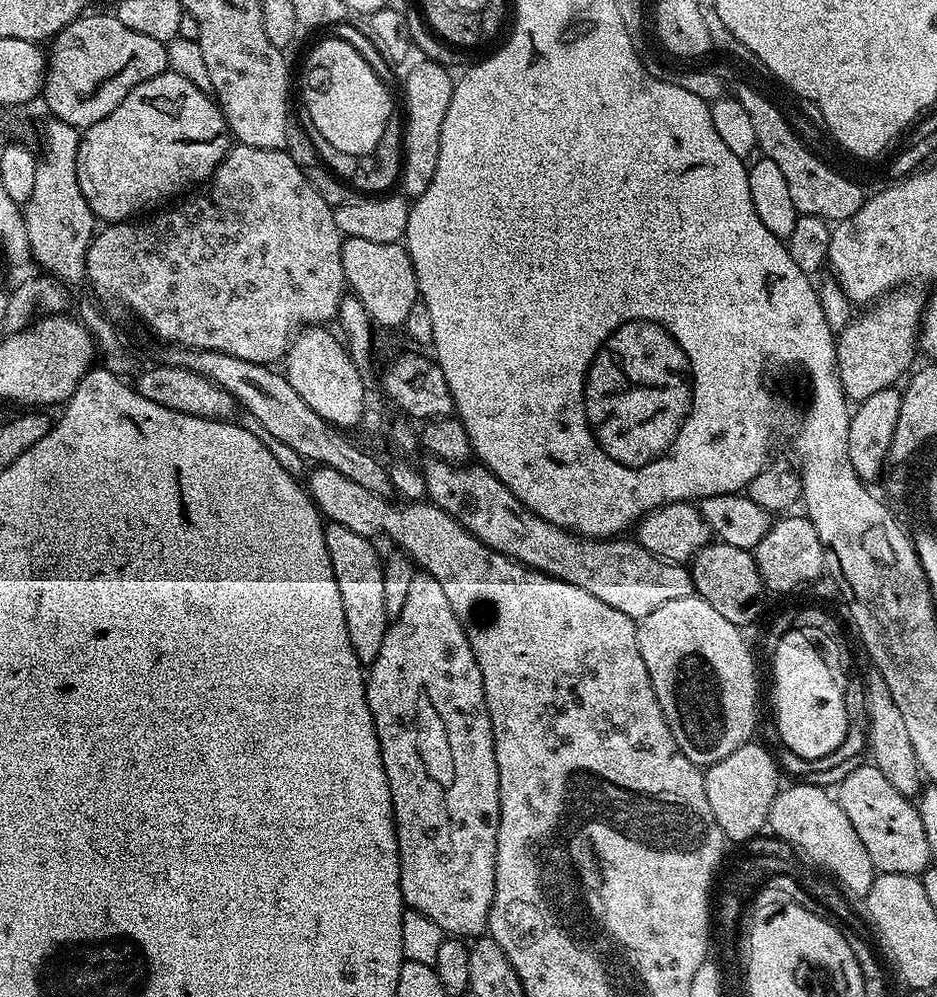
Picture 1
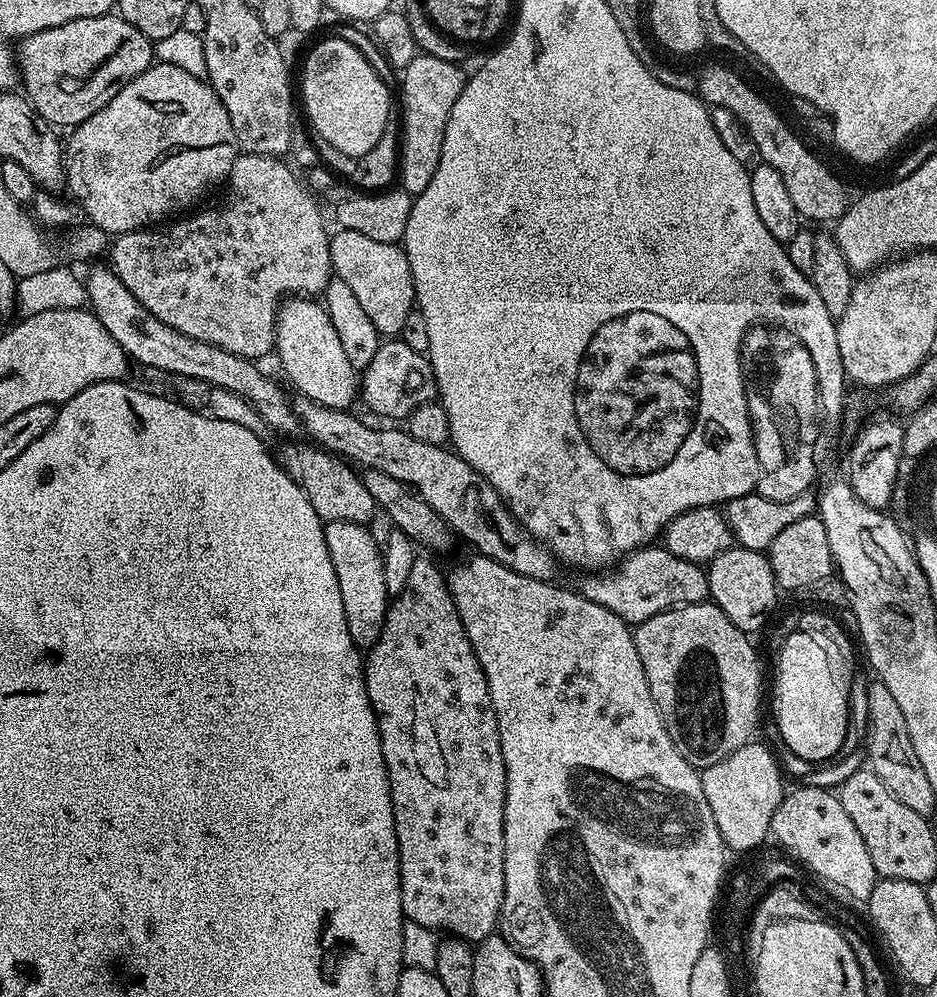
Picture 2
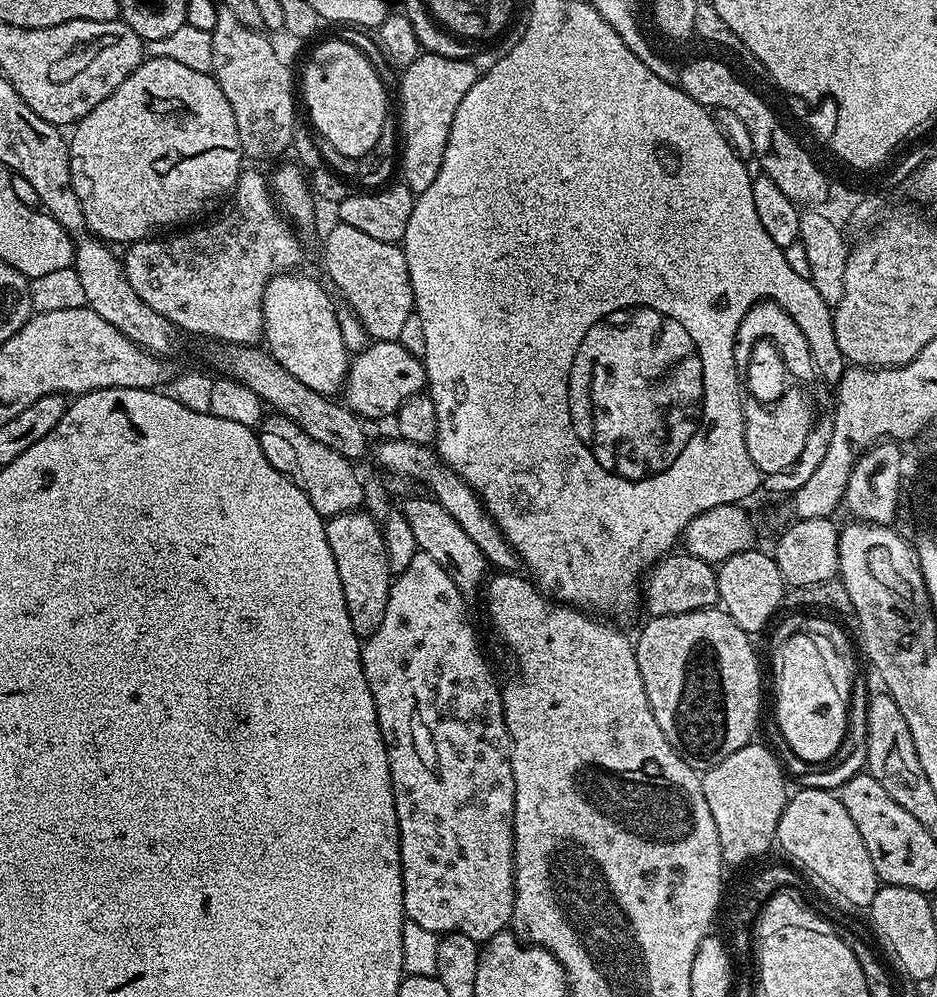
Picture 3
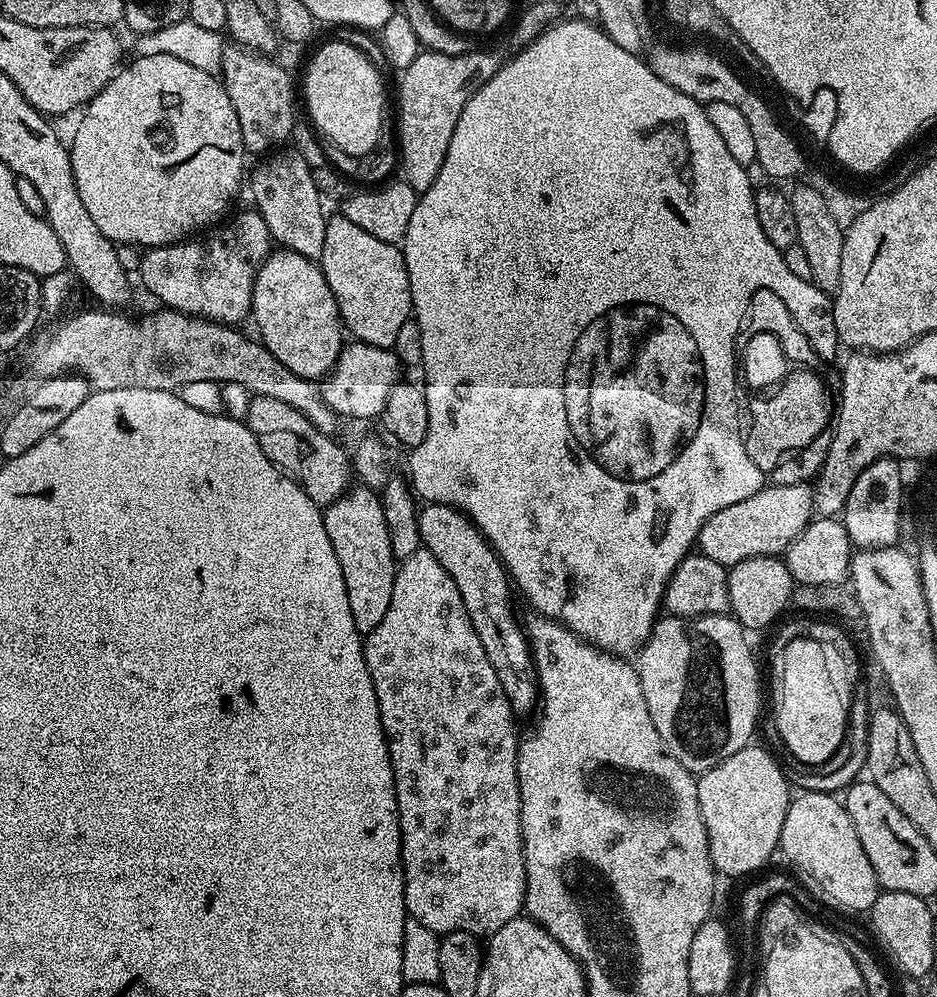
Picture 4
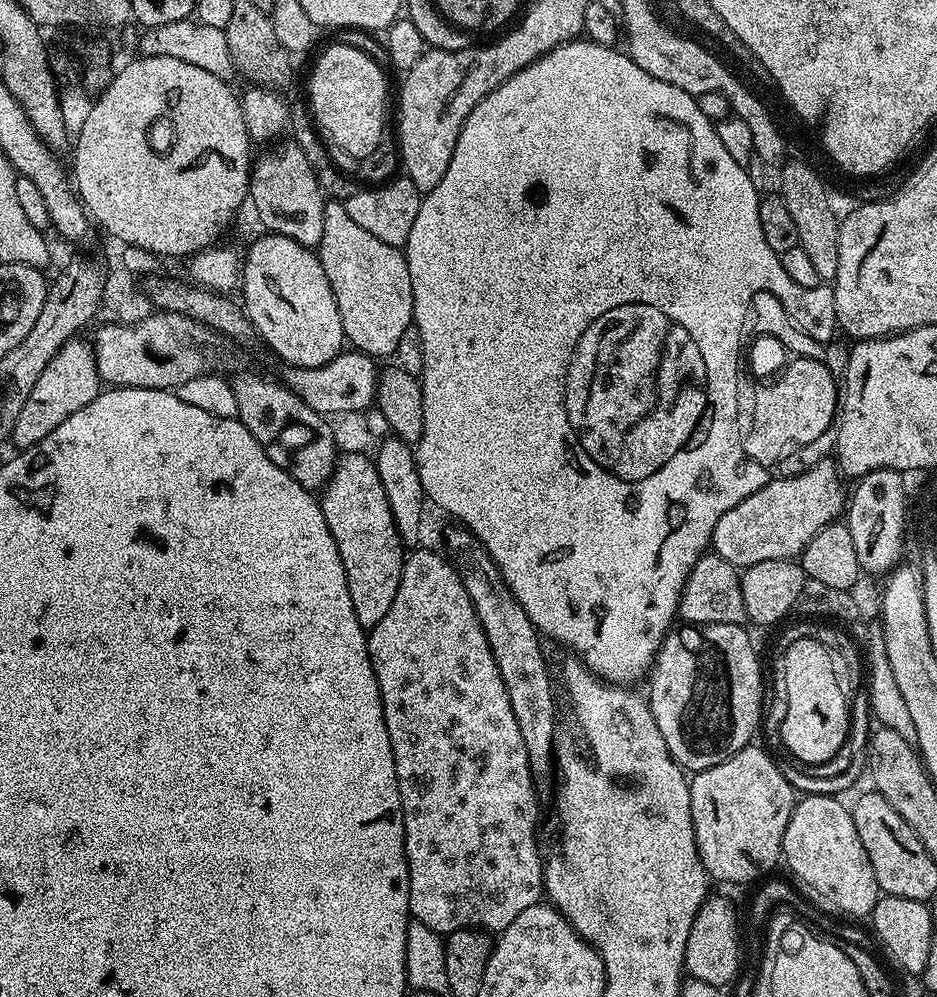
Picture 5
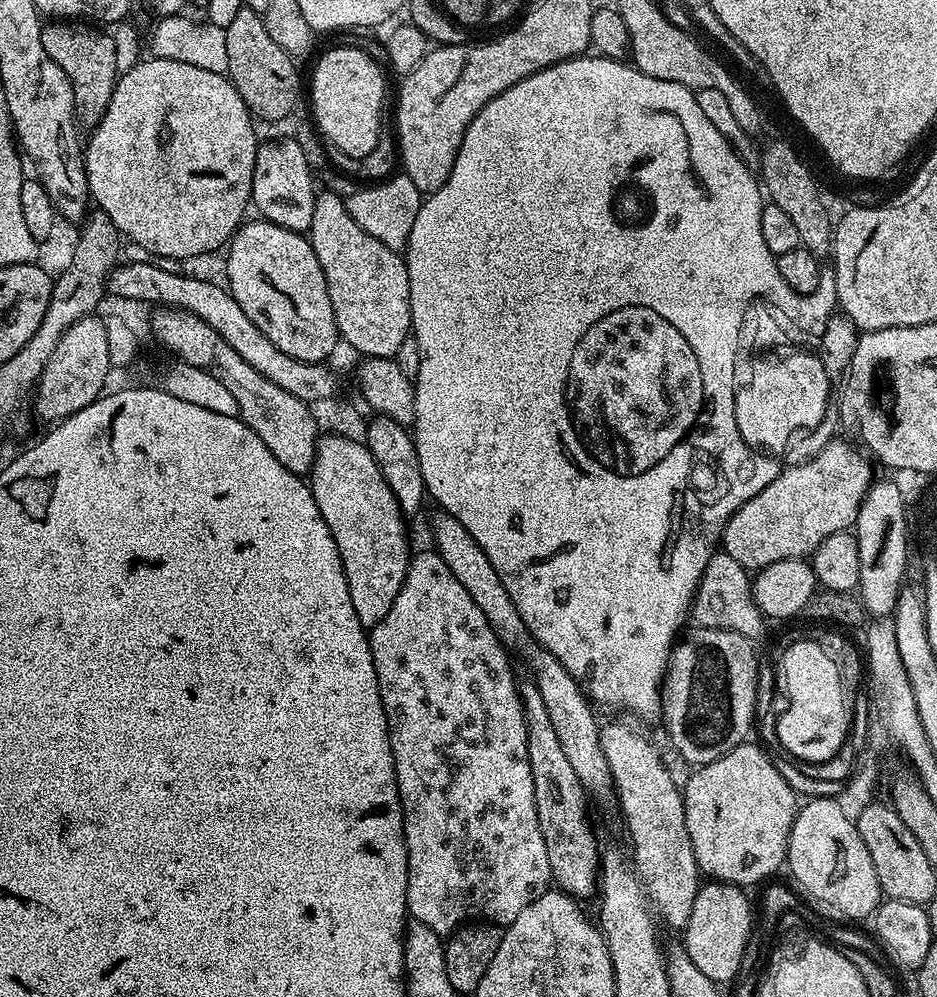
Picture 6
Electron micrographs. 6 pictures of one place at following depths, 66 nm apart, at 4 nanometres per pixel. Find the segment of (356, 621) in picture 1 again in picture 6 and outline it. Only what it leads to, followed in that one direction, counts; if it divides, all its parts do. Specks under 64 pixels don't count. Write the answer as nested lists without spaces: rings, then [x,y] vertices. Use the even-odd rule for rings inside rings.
[[[324,434],[317,439],[310,487],[338,546],[354,614],[358,614],[358,622],[362,622],[364,629],[370,630],[386,618],[404,585],[410,559],[404,512],[390,486],[386,486],[386,478],[382,478],[382,470],[374,462],[367,443],[350,438]]]

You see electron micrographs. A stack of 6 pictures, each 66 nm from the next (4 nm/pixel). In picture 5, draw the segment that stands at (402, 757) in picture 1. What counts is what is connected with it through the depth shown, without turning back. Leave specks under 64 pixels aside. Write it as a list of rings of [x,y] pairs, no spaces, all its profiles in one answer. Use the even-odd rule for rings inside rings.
[[[417,547],[405,555],[398,594],[394,594],[394,602],[390,602],[390,610],[386,610],[382,622],[378,622],[367,633],[368,653],[372,669],[378,678],[386,730],[390,734],[390,746],[394,750],[398,794],[402,798],[404,853],[410,878],[408,911],[411,919],[422,922],[430,926],[430,930],[441,934],[457,932],[460,928],[478,928],[489,934],[499,934],[506,926],[510,926],[510,922],[514,922],[514,918],[518,918],[518,914],[522,914],[522,910],[541,903],[544,896],[545,857],[542,852],[540,856],[540,844],[536,841],[536,790],[532,786],[534,777],[528,765],[526,742],[522,742],[522,730],[518,730],[518,718],[514,718],[514,710],[510,708],[510,694],[506,694],[502,674],[498,672],[498,662],[494,662],[490,642],[486,642],[482,622],[478,622],[478,614],[470,602],[470,594],[466,594],[466,586],[459,571],[455,563],[448,561],[447,564],[438,553],[424,547]]]

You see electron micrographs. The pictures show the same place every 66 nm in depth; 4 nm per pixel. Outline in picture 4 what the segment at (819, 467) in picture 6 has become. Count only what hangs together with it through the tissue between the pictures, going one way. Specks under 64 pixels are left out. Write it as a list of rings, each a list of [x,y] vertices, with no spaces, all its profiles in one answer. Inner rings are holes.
[[[772,484],[742,502],[734,502],[734,506],[726,506],[726,510],[718,510],[718,514],[702,526],[698,541],[699,555],[714,558],[714,562],[723,564],[727,569],[746,558],[780,556],[787,552],[788,545],[798,538],[798,534],[802,534],[809,520],[813,519],[812,493],[813,489],[808,484]]]

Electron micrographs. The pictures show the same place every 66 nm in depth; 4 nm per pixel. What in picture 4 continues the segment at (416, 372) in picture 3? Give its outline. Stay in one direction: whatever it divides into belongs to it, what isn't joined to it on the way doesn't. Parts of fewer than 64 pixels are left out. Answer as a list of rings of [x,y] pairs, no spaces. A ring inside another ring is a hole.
[[[359,342],[345,343],[340,350],[340,357],[332,371],[323,377],[319,390],[326,406],[334,410],[345,421],[372,420],[381,415],[386,406],[386,398],[390,398],[390,390],[401,383],[402,365],[396,353],[390,348],[379,348]]]

